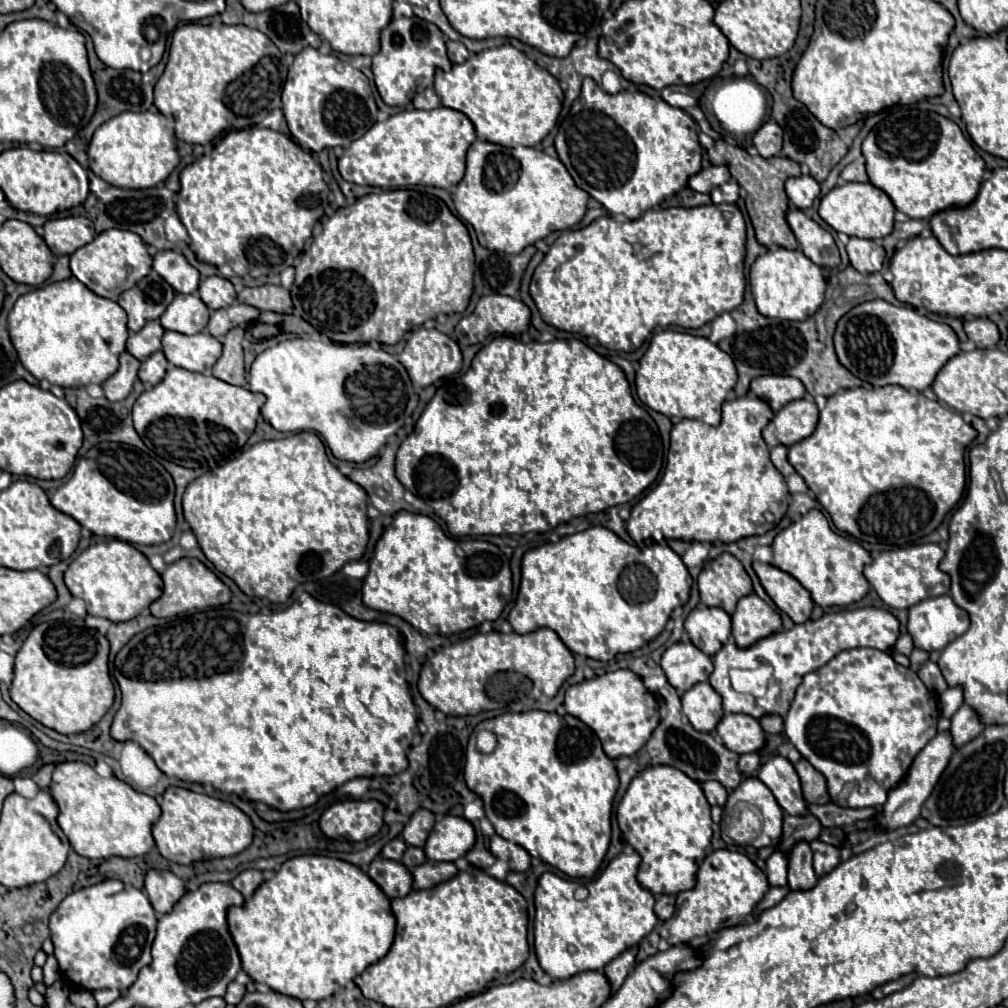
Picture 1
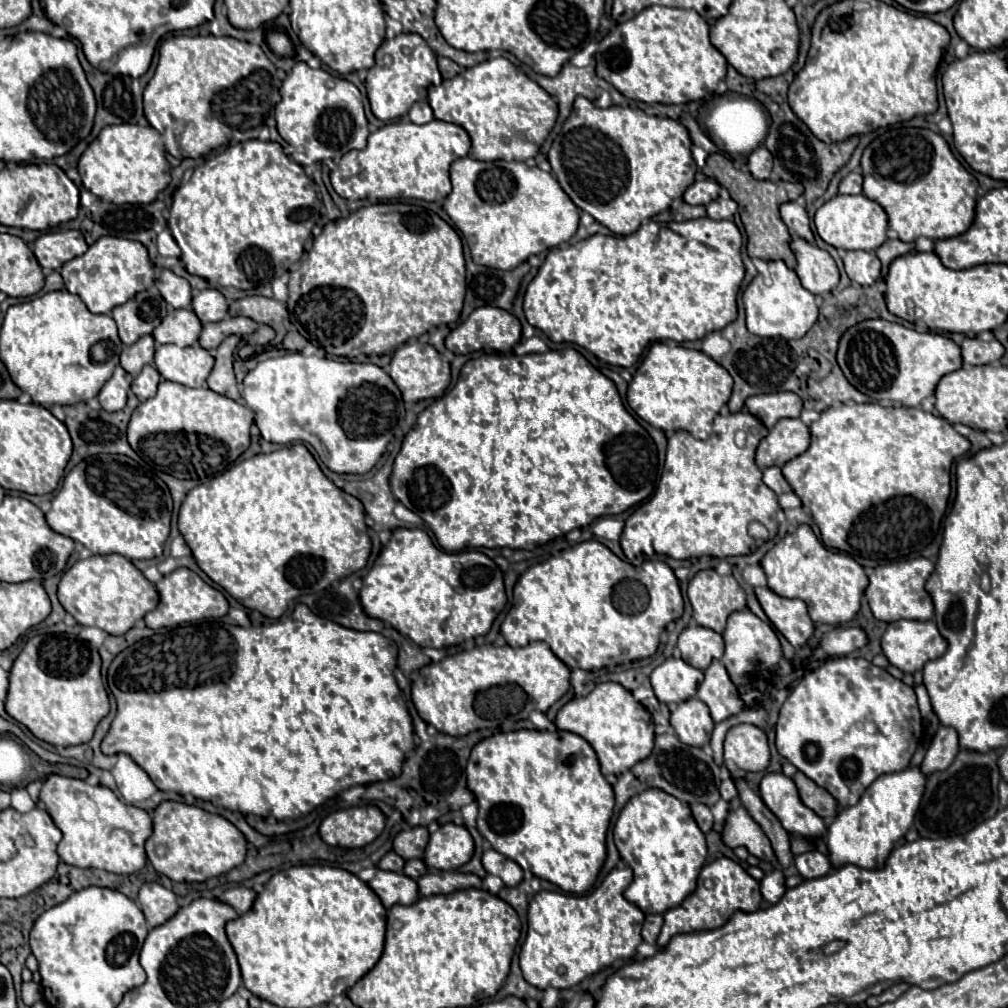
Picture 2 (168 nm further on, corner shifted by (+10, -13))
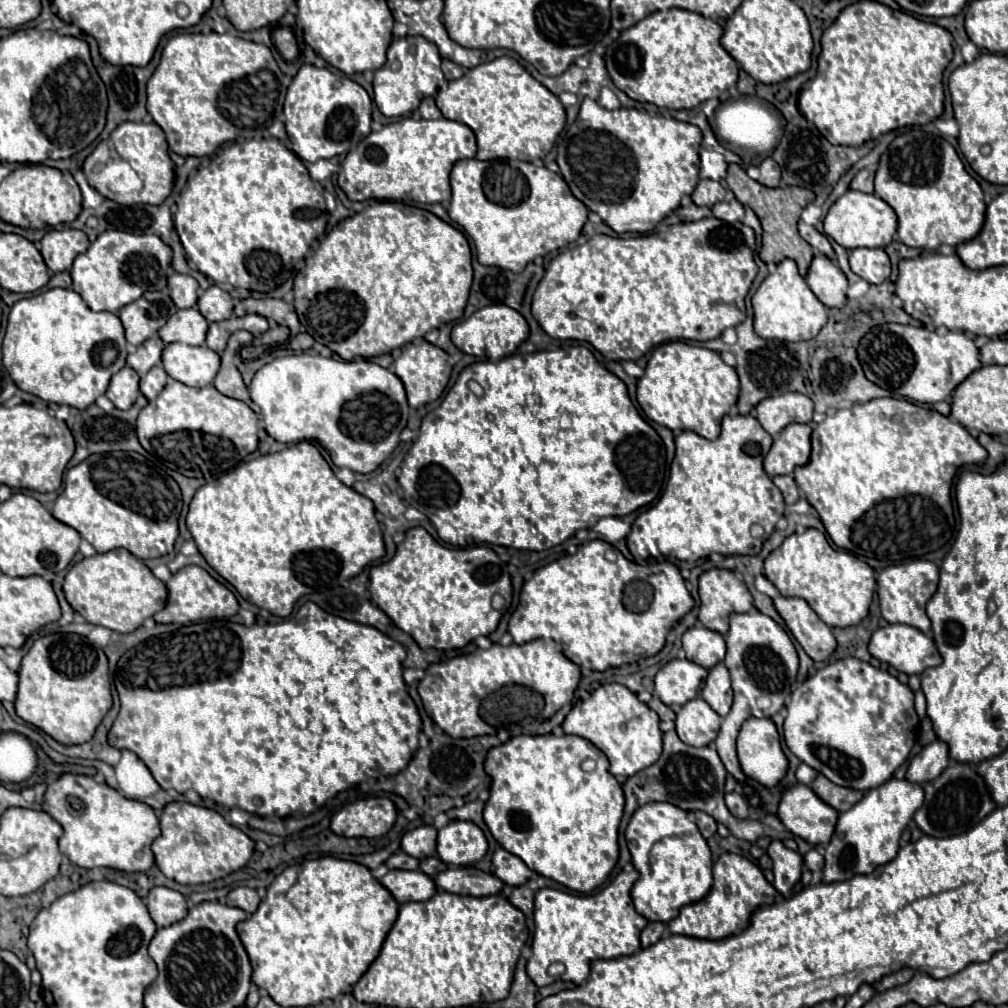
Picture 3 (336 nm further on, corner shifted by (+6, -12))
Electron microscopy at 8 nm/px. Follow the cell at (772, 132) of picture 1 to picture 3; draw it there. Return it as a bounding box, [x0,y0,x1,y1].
[759,158,781,186]

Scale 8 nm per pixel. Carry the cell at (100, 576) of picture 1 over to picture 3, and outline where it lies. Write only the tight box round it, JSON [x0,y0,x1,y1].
[63,548,167,634]

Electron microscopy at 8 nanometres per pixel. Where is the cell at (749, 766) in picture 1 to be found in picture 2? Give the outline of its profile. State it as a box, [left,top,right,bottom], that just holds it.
[719,777,737,803]

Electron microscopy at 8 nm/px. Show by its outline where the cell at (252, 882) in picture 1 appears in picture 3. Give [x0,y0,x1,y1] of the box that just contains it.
[227,886,261,914]

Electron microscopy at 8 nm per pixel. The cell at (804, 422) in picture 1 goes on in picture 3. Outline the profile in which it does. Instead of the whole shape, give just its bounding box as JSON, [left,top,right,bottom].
[763,424,811,478]

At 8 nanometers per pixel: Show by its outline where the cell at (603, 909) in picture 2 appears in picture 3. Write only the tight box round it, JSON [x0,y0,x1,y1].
[527,870,641,986]

